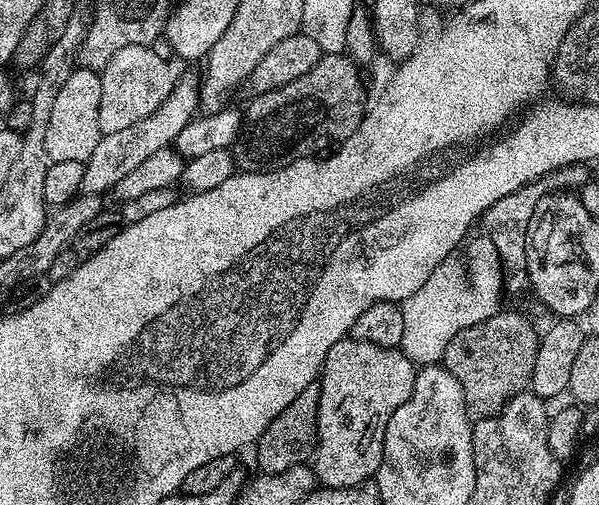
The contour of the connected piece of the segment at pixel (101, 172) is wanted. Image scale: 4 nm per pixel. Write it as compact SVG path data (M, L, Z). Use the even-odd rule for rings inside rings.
M196 80L189 81L186 85L170 91L161 105L151 115L135 123L135 127L127 127L127 131L122 133L102 135L99 139L99 147L95 147L95 151L91 151L89 160L84 162L85 170L80 192L103 195L113 190L115 183L119 183L123 175L128 175L139 166L139 163L146 162L155 151L172 146L180 131L193 120L198 109L199 85Z

